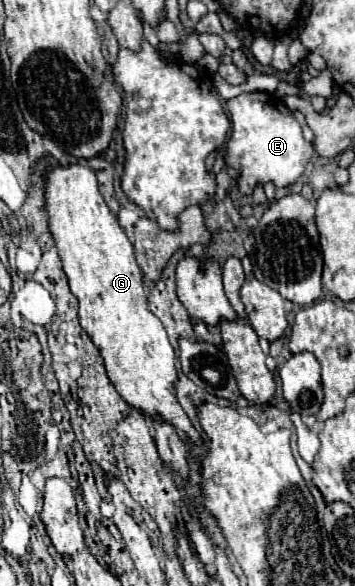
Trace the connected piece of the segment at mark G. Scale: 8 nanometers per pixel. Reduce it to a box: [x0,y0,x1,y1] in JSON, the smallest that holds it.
[46,164,202,442]

